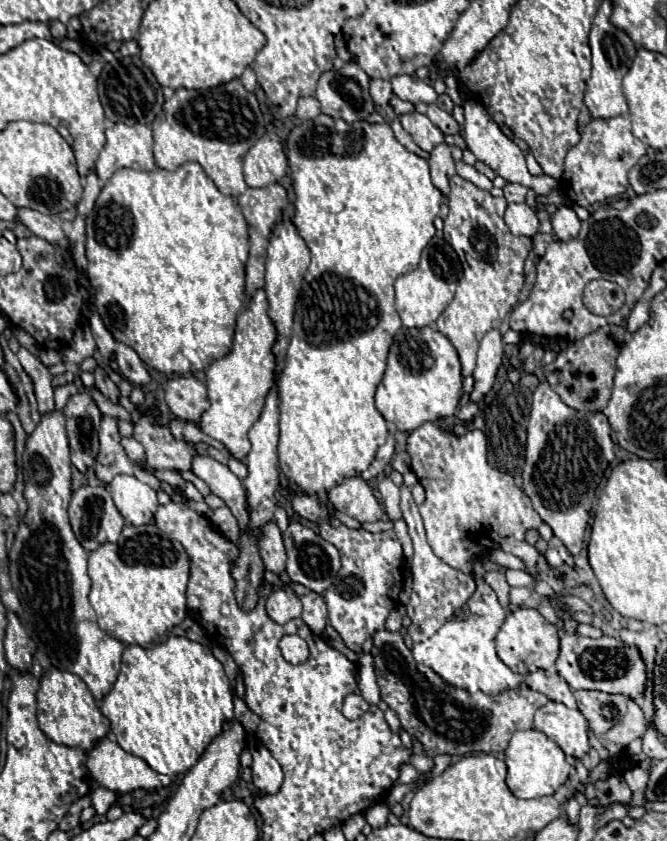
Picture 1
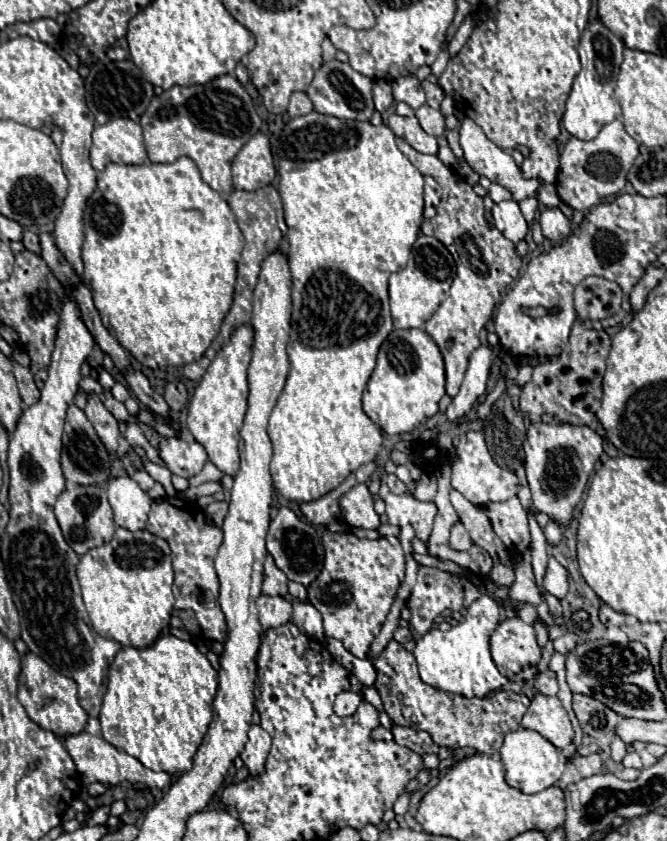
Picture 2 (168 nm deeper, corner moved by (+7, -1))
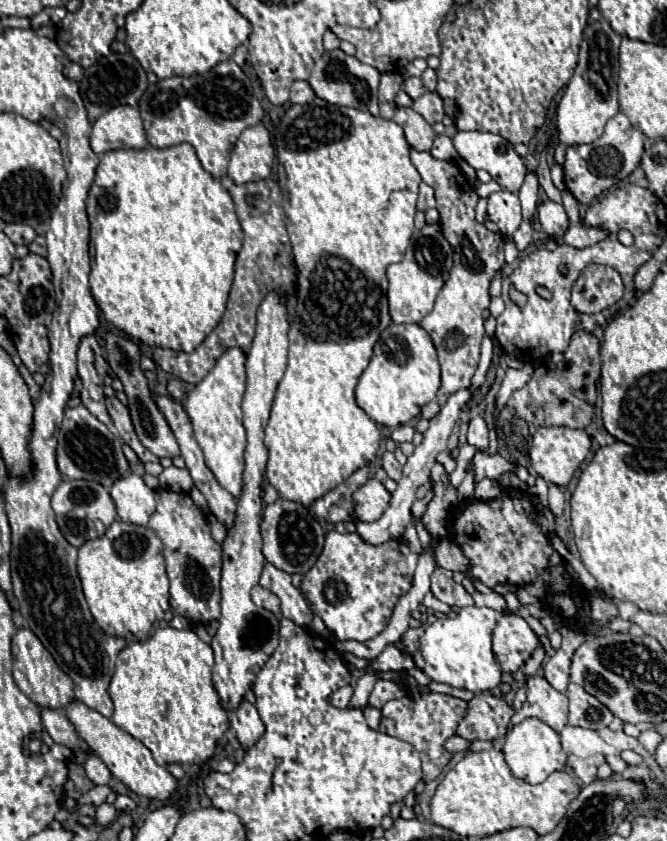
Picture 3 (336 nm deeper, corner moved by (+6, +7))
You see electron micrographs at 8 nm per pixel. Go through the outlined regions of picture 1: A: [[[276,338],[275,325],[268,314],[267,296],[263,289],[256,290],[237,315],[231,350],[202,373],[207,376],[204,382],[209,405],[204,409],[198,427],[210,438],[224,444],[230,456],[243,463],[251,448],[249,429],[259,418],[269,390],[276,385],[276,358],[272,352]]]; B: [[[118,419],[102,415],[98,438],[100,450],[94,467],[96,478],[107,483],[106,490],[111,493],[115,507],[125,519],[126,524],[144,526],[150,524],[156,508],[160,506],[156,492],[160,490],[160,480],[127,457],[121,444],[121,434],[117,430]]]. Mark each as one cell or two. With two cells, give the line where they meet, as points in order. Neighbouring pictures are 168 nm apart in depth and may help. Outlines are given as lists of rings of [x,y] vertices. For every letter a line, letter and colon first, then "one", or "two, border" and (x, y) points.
A: one
B: two, border (107, 483), (119, 473), (125, 473), (134, 475), (156, 491)

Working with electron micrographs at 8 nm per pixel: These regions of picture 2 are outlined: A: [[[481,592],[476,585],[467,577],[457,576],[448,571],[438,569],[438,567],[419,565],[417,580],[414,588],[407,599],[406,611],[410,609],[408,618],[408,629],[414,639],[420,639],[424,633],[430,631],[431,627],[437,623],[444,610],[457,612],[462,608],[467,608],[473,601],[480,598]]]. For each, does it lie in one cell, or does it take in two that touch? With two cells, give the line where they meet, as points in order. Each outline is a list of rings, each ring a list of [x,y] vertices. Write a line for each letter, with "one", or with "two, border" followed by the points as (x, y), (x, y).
A: one

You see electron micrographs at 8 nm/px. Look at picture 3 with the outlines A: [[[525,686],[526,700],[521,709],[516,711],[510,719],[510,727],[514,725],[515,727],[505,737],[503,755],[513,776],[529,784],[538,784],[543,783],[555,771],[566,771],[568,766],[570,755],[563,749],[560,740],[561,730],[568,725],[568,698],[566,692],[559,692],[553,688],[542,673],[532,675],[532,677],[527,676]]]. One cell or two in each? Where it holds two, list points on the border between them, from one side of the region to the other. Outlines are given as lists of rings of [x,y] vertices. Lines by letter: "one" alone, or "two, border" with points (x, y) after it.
A: two, border (515, 725), (528, 716), (535, 716), (560, 733)

